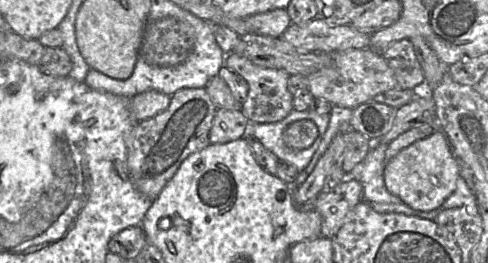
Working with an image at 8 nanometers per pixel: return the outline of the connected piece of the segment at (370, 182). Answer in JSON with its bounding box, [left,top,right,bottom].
[347,142,402,204]

